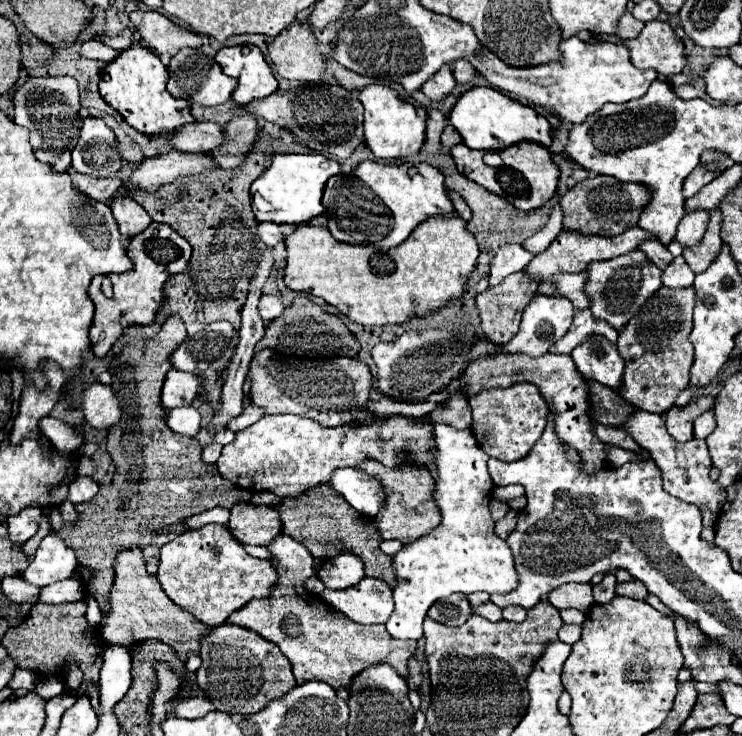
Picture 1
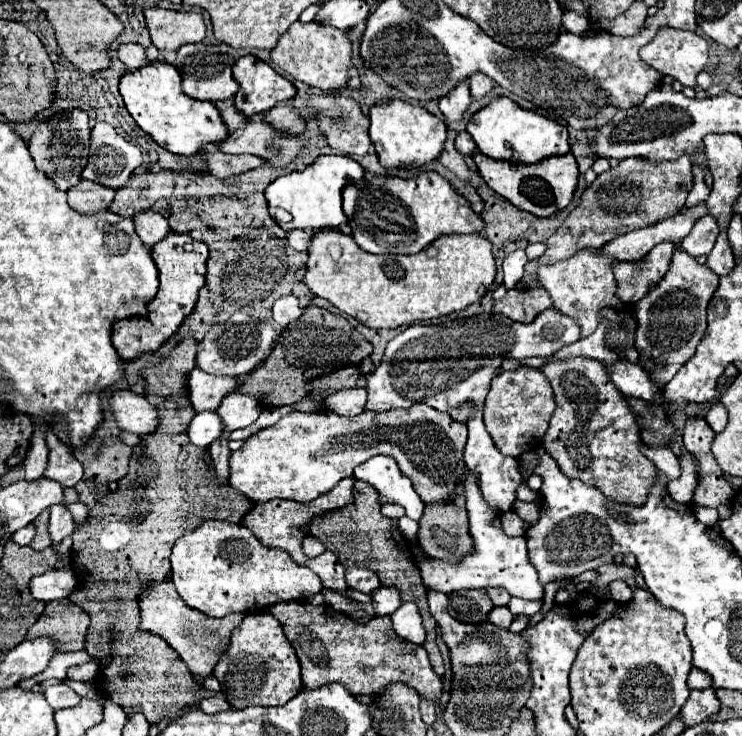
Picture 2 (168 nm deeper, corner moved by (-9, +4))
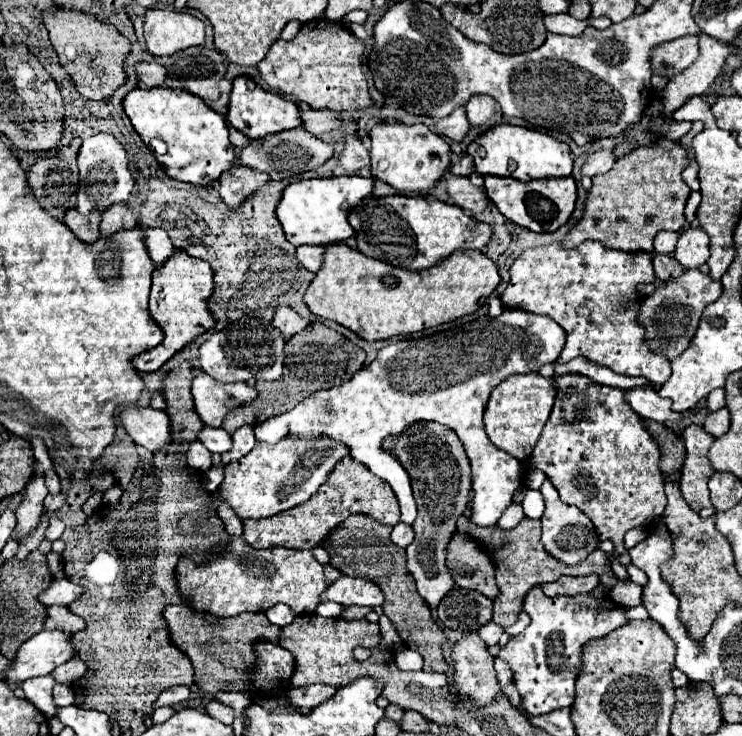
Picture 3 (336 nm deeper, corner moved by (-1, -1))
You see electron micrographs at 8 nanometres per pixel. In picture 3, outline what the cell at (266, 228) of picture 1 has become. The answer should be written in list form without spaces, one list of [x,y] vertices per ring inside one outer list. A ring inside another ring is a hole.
[[[301,245],[297,247],[297,261],[311,273],[315,273],[321,267],[321,255],[323,255],[323,247],[321,245]]]

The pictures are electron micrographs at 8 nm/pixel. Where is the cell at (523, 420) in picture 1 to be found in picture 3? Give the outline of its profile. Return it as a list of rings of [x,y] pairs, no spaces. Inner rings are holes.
[[[525,373],[525,375],[509,375],[503,379],[493,391],[485,405],[483,413],[483,425],[485,433],[489,435],[489,441],[505,451],[511,453],[515,459],[525,461],[529,459],[547,419],[553,407],[555,387],[553,379],[545,379],[539,373]]]

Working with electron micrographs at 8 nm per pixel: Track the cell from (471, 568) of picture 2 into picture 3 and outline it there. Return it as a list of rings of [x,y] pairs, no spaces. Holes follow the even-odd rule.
[[[535,585],[525,595],[523,611],[527,611],[529,617],[531,617],[529,627],[525,631],[521,631],[517,637],[511,637],[507,641],[507,645],[499,651],[499,659],[509,663],[511,671],[513,671],[513,683],[515,683],[515,687],[519,691],[521,707],[523,707],[525,713],[529,713],[533,717],[551,713],[555,709],[571,707],[573,697],[575,697],[575,679],[577,679],[579,665],[581,665],[581,647],[587,641],[605,637],[607,633],[611,633],[611,629],[621,627],[627,621],[627,617],[623,615],[623,607],[615,605],[609,599],[607,589],[603,589],[601,585],[595,587],[591,593],[583,593],[583,595],[577,595],[577,597],[561,595],[561,597],[553,597],[553,599],[545,597],[541,587]]]

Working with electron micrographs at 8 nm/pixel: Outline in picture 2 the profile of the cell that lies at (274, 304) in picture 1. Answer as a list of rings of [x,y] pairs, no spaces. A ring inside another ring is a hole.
[[[289,294],[289,296],[283,296],[279,298],[275,304],[273,304],[273,320],[279,324],[279,326],[287,326],[289,322],[295,322],[303,316],[303,308],[299,306],[299,300]]]

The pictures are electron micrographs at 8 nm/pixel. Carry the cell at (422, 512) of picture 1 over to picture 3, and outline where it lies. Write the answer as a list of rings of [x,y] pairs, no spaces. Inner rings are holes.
[[[459,531],[451,535],[447,543],[447,569],[455,585],[479,591],[489,599],[499,595],[495,583],[495,567],[469,535],[461,535]]]

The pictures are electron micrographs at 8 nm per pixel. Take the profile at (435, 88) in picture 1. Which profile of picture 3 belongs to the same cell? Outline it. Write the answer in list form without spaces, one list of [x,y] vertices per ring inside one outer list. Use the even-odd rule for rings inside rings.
[[[457,107],[451,115],[447,115],[445,119],[439,119],[435,129],[437,129],[439,135],[451,137],[453,141],[461,141],[463,135],[469,131],[469,121],[467,121],[465,109],[463,107]]]

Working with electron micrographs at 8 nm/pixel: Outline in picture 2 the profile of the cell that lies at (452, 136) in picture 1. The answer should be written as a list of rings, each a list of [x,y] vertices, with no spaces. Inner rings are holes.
[[[461,132],[455,140],[455,148],[463,154],[463,156],[473,156],[477,152],[477,146],[473,144],[473,138],[467,132]]]

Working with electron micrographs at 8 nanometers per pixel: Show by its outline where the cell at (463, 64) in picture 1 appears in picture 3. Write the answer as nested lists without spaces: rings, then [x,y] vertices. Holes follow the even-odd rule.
[[[473,95],[465,109],[471,125],[483,125],[495,111],[495,99],[489,95]]]

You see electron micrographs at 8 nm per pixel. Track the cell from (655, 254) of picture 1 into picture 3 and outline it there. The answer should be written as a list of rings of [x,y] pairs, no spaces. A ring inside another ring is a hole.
[[[687,269],[677,279],[669,279],[661,283],[651,295],[647,295],[641,301],[641,309],[637,313],[637,321],[645,329],[645,343],[649,345],[649,349],[669,361],[679,357],[689,347],[697,331],[703,309],[709,303],[717,301],[721,291],[723,285],[719,281],[713,281],[709,275],[701,273],[699,269]]]

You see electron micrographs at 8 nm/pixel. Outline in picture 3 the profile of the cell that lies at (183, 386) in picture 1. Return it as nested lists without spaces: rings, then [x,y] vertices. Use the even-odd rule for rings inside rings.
[[[199,373],[193,379],[191,395],[201,421],[205,425],[221,427],[221,421],[227,415],[227,411],[247,401],[253,401],[257,391],[247,383],[219,383],[213,381],[209,375]]]

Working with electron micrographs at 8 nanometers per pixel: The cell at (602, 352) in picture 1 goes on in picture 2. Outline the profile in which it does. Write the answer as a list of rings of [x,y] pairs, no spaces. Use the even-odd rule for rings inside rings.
[[[621,360],[613,366],[607,366],[611,380],[617,384],[617,388],[627,396],[627,398],[641,398],[641,400],[655,400],[655,396],[661,392],[657,384],[649,378],[649,374],[639,368],[633,362]]]

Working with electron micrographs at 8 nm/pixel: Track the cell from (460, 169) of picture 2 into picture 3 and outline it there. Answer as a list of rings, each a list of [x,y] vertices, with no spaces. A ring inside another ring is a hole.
[[[447,170],[444,173],[444,179],[447,181],[447,191],[457,207],[471,211],[469,213],[471,217],[485,209],[487,195],[483,191],[479,191],[479,187],[473,187],[467,177],[457,177]]]

